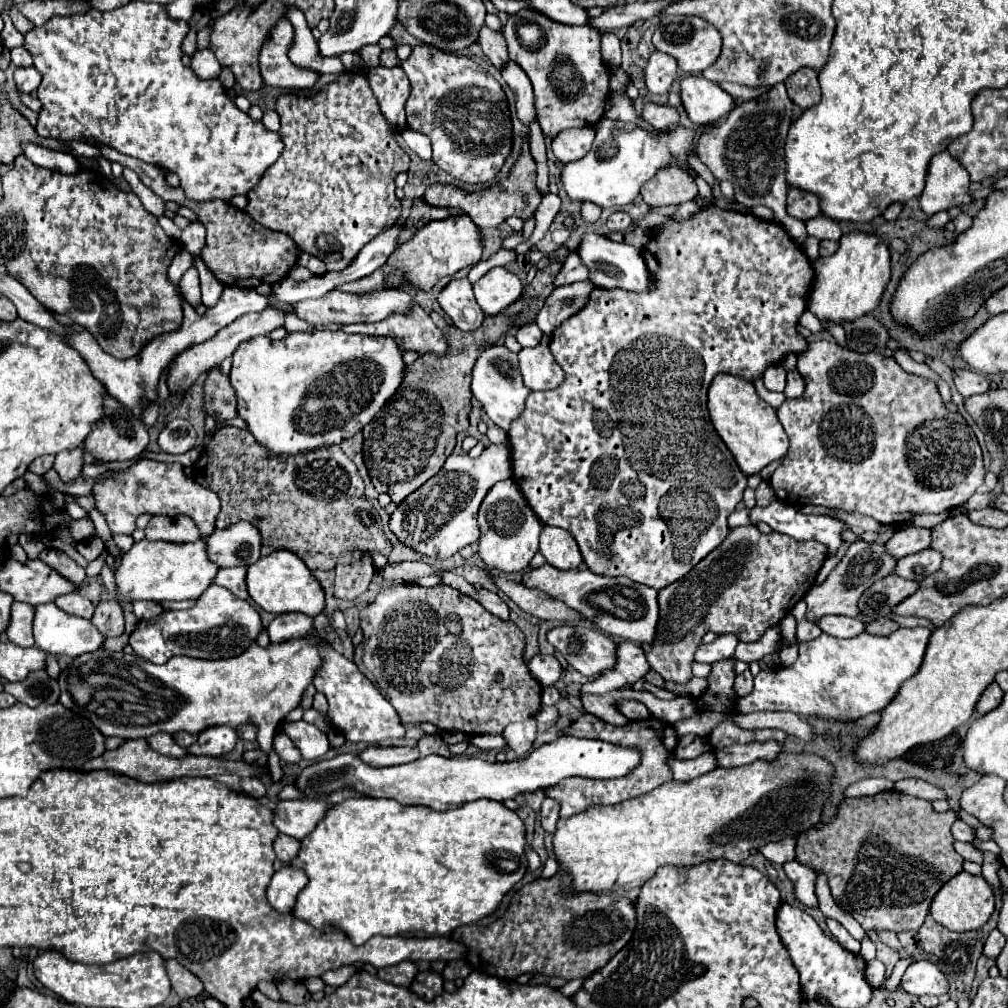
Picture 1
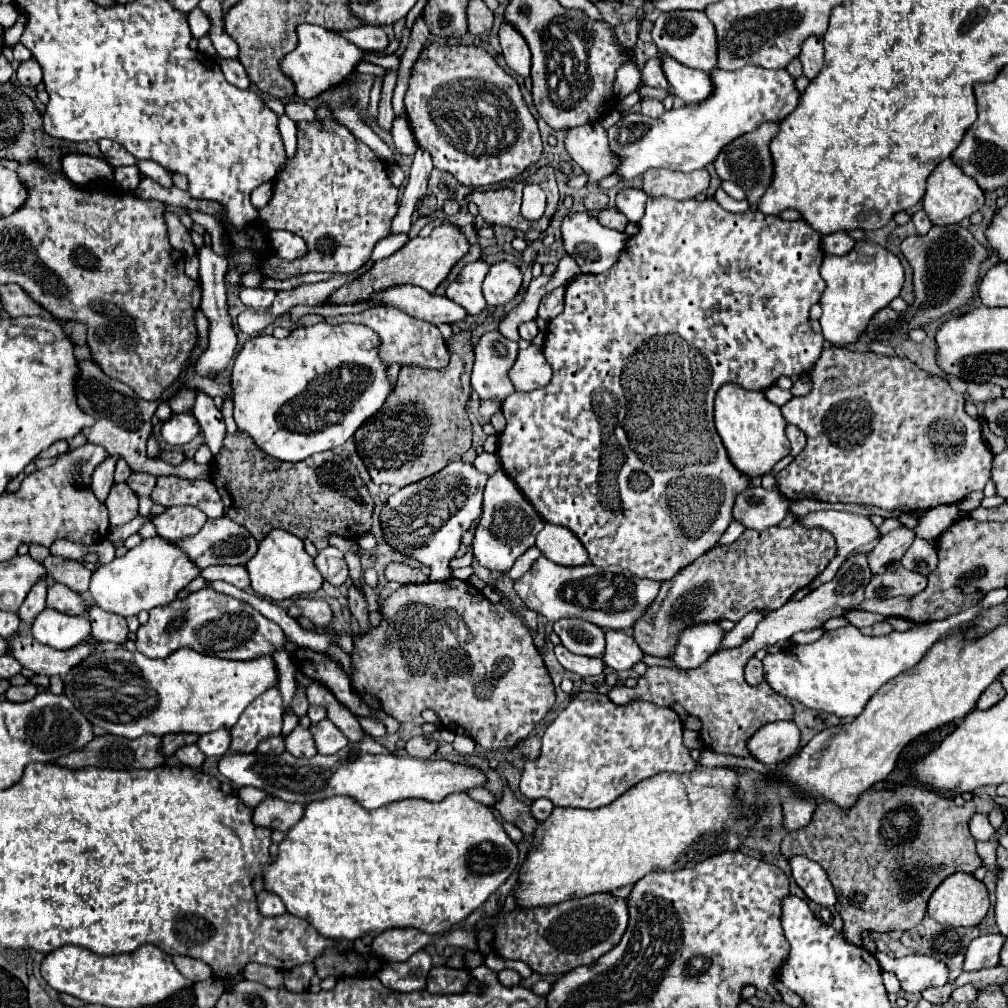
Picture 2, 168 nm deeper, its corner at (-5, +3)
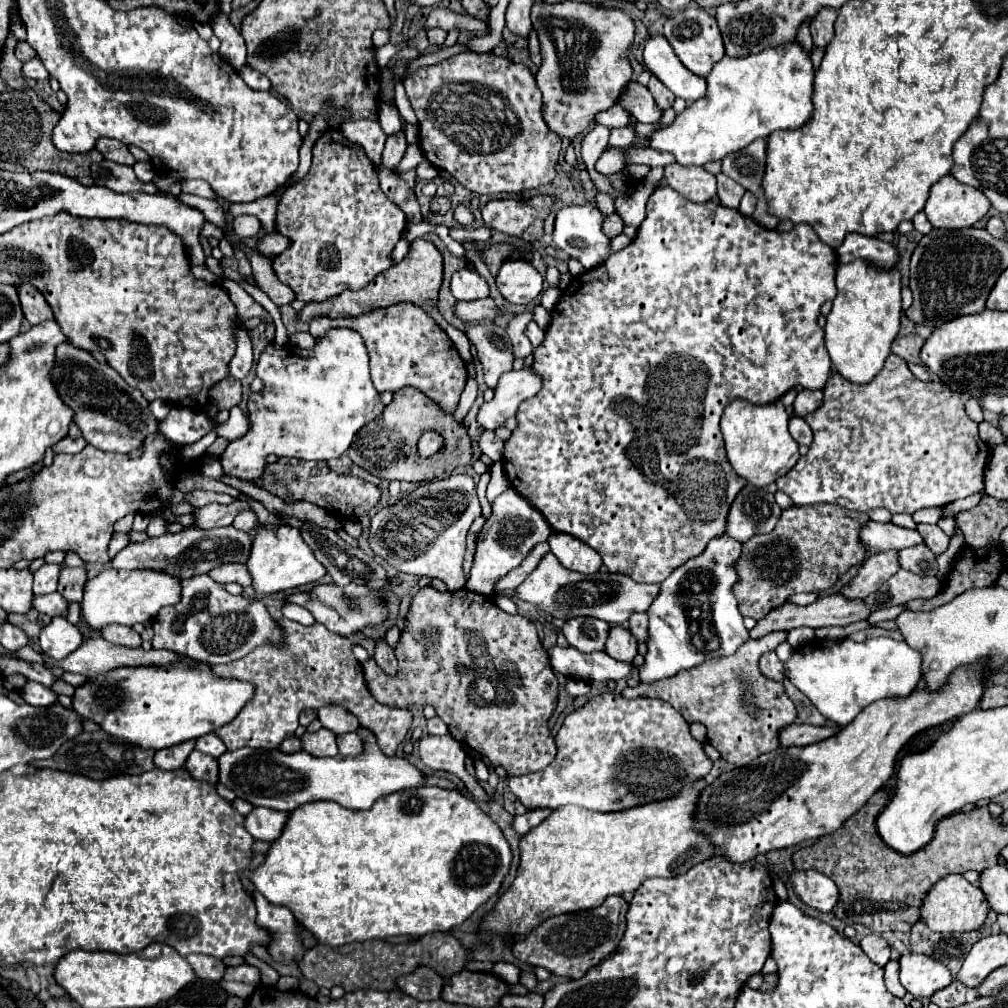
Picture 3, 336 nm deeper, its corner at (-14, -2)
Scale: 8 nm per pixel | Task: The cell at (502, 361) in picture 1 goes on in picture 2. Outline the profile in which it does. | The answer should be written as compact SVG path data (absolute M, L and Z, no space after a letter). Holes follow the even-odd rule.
M487 332L475 344L471 386L479 398L497 400L503 404L503 400L515 392L515 386L509 380L509 370L517 360L517 352L517 342L507 340L501 332Z

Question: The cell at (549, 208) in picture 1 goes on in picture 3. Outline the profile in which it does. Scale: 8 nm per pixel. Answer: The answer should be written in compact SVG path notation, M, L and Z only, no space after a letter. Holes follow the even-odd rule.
M628 149L626 151L626 165L632 163L644 163L650 167L658 167L658 165L670 165L676 159L672 157L672 153L660 153L656 149Z

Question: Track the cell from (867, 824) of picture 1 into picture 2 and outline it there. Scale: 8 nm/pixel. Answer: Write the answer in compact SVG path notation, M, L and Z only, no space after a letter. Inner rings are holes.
M877 782L869 790L865 790L857 802L849 808L837 808L835 802L821 802L813 812L813 820L807 828L791 832L781 842L781 854L785 858L791 856L807 856L809 860L823 866L827 872L835 894L837 894L837 912L843 918L843 936L851 944L859 944L861 932L905 932L915 928L927 914L927 902L935 888L949 878L953 872L973 872L983 862L975 852L975 838L971 836L967 822L975 814L973 802L965 802L965 806L955 806L953 800L931 792L923 786L907 786L895 782ZM895 810L909 810L915 814L915 828L911 836L903 838L897 846L883 844L883 822L889 820L889 814Z

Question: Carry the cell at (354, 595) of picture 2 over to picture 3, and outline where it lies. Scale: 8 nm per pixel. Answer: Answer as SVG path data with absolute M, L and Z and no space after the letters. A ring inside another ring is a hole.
M378 641L378 643L376 643L374 661L378 663L380 669L384 669L384 673L388 673L388 675L396 675L396 671L398 671L398 663L396 663L396 657L394 657L394 649L392 649L386 641Z

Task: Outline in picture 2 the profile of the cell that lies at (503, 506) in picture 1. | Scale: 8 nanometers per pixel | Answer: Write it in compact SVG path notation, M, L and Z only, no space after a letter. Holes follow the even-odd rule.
M499 468L485 486L483 494L483 514L475 530L473 554L481 566L495 572L509 572L515 560L535 546L537 534L543 530L545 522L531 506L531 502L523 496L523 492L515 486L515 482Z

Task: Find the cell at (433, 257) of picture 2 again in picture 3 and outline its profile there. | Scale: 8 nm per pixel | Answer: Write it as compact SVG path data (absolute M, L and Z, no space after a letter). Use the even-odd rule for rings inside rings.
M414 239L412 247L410 247L410 253L400 263L390 267L388 271L376 275L364 289L344 291L342 295L338 295L334 299L304 305L302 311L298 311L298 321L310 323L314 317L332 317L332 319L336 319L336 317L358 317L358 315L370 313L374 309L382 309L382 307L390 307L390 305L408 301L408 303L414 303L414 305L422 307L428 315L432 315L434 321L446 331L464 361L474 362L474 357L470 353L470 342L465 333L449 326L438 311L438 307L436 307L436 299L438 299L440 283L442 283L442 269L444 269L442 267L442 253L430 241Z

